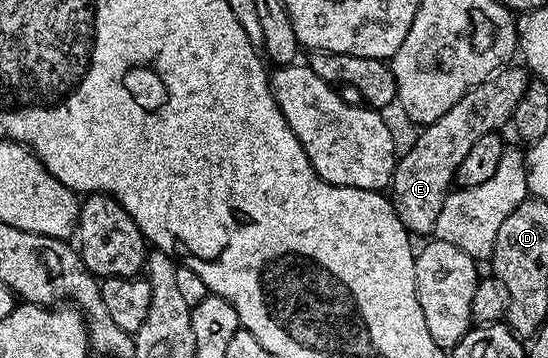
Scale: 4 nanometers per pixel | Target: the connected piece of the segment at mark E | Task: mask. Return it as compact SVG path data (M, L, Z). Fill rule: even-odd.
M511 65L492 75L488 80L476 84L440 120L431 126L421 127L417 131L418 139L410 146L406 155L399 157L394 164L394 173L388 182L388 197L394 206L400 224L411 236L418 234L433 235L440 208L446 195L456 182L456 175L464 156L483 136L499 133L502 125L509 123L516 112L516 104L524 97L524 88L528 88L531 75L525 65Z

